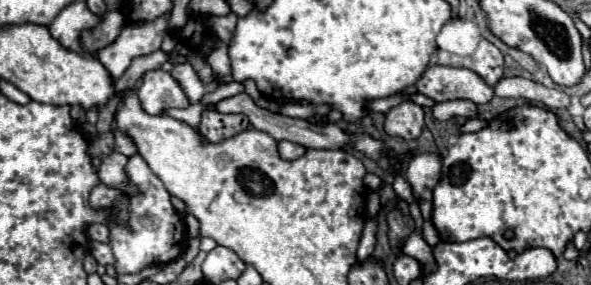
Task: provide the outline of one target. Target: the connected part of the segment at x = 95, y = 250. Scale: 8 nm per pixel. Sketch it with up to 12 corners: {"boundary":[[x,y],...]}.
{"boundary":[[91,241],[89,253],[101,265],[113,265],[109,243]]}

